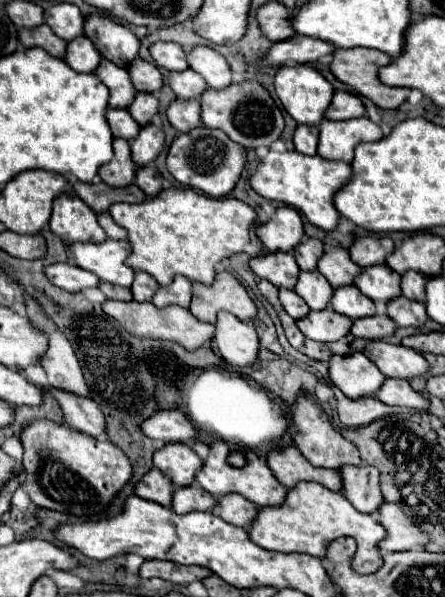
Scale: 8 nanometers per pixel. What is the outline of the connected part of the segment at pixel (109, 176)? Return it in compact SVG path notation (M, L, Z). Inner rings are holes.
M115 138L113 150L115 150L113 160L109 164L105 164L105 168L101 168L99 176L105 184L109 184L113 188L129 186L135 180L135 172L137 172L137 166L131 158L129 142L121 140L121 138Z

